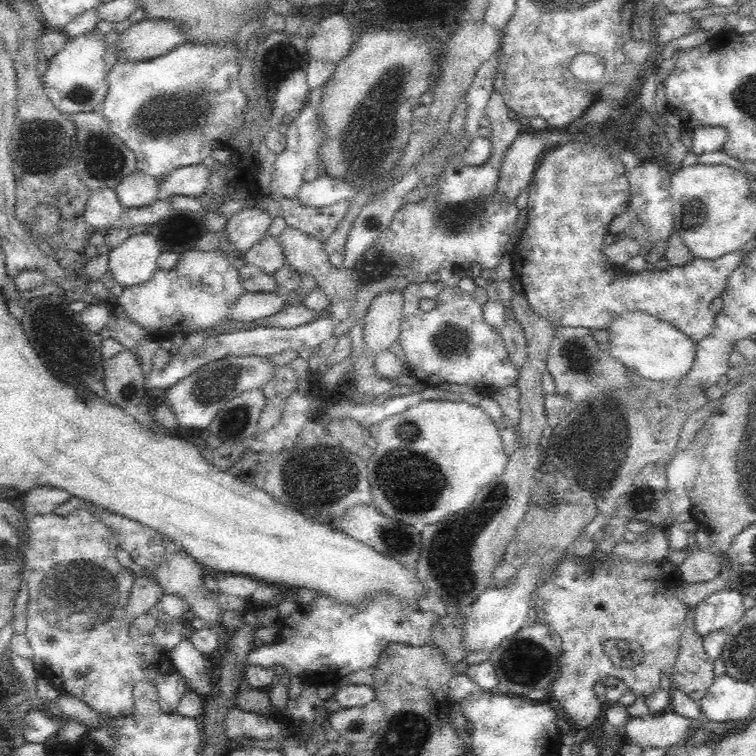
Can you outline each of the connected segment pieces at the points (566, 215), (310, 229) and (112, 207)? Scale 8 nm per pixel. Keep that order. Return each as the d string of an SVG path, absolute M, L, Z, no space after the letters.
M578 140L548 150L540 160L540 166L536 168L536 176L528 186L528 194L528 222L512 252L512 268L514 278L522 282L522 290L534 312L548 316L548 320L556 324L556 328L586 328L596 332L600 328L608 328L618 314L626 310L638 310L648 312L662 322L670 322L696 344L712 332L716 314L710 312L710 304L714 298L724 294L730 276L738 270L738 264L744 258L744 252L734 252L718 260L696 258L686 266L668 266L664 270L656 268L638 274L630 274L622 266L612 266L604 256L604 236L610 234L610 222L618 214L630 210L632 194L628 184L628 172L622 160L620 156L614 158L610 154L606 142Z
M276 198L276 202L282 208L282 218L286 220L288 228L302 230L308 236L314 236L316 240L324 242L334 234L336 226L346 218L350 212L352 202L336 202L326 208L312 208L304 206L298 202L298 198L288 200L288 198Z
M98 190L86 204L86 222L90 230L104 230L106 226L114 224L120 214L124 212L122 204L118 202L116 190Z

